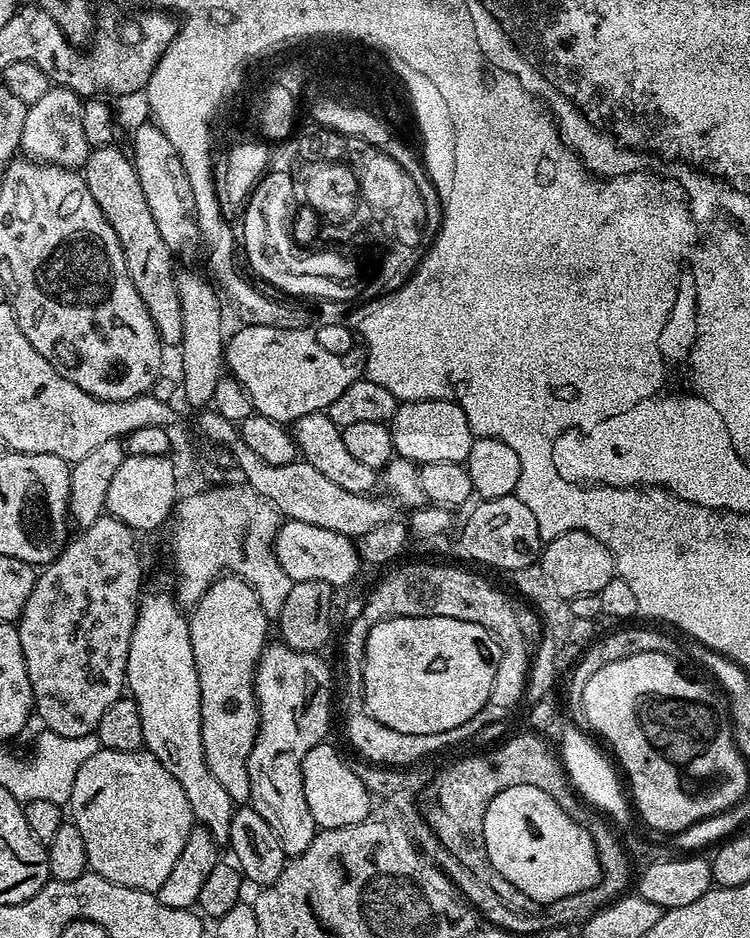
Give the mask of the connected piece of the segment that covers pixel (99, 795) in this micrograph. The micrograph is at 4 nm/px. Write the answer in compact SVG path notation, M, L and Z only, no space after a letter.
M101 748L94 758L82 762L82 770L78 770L78 778L74 778L70 820L78 826L86 842L86 858L91 871L110 882L118 882L118 886L155 893L162 882L166 882L170 870L174 870L174 862L178 862L178 854L182 854L182 846L186 846L186 838L194 827L190 802L182 786L174 782L170 770L147 750L123 752Z

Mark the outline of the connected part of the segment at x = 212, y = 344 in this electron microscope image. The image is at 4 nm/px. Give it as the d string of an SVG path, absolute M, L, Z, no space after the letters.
M181 271L176 278L178 298L182 302L184 330L184 336L178 345L180 351L178 376L182 381L182 396L188 399L189 406L196 408L195 410L207 409L212 404L214 386L218 386L220 377L226 372L224 358L226 331L224 332L224 316L220 313L222 296L211 283L209 284L196 272Z

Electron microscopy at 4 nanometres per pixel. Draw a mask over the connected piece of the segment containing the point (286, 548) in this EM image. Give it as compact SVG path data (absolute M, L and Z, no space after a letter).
M285 519L276 535L276 557L282 570L294 582L326 582L333 590L344 588L362 569L362 561L353 537L343 536L334 530L322 530L322 526L310 526L310 522Z

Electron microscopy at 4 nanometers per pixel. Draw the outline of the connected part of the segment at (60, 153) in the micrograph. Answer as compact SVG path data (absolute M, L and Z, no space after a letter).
M50 86L38 102L28 105L26 122L22 125L22 142L20 152L27 159L38 160L41 164L57 164L59 168L70 168L73 170L83 169L85 162L88 161L89 147L86 142L86 134L82 134L82 106L84 100L76 92L68 88L57 88Z

